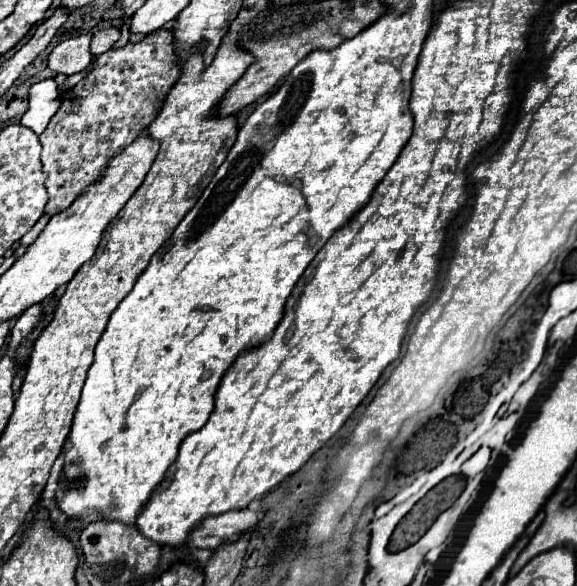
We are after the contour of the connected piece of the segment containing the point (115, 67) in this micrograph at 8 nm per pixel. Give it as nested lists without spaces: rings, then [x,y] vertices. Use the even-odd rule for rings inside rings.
[[[171,29],[149,33],[139,43],[109,49],[93,59],[91,71],[61,95],[61,107],[39,135],[41,163],[47,175],[47,215],[65,211],[89,185],[101,179],[109,161],[131,145],[157,117],[167,91],[179,77],[179,55]]]

